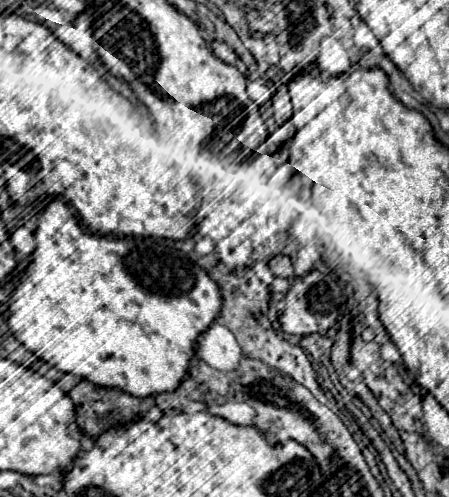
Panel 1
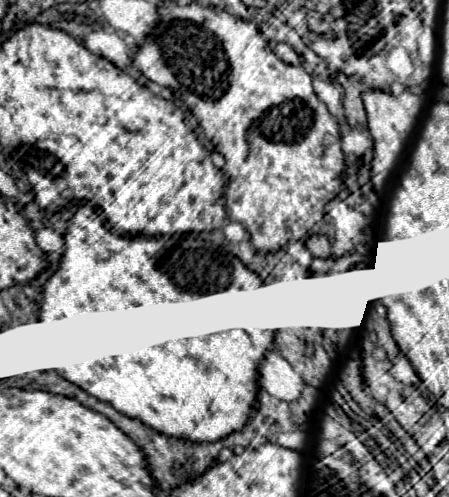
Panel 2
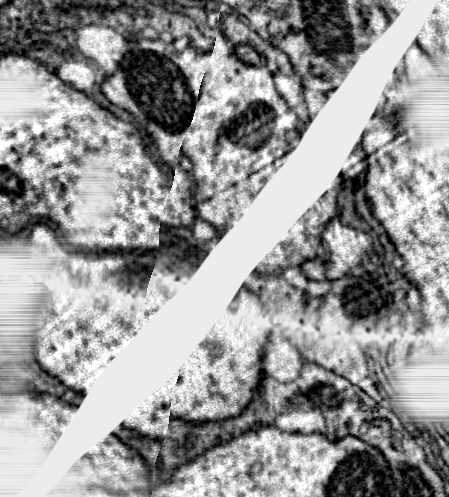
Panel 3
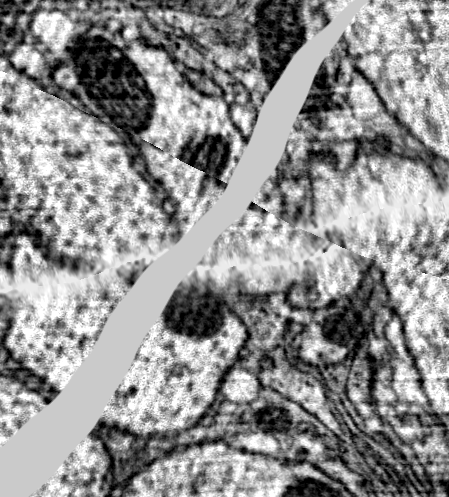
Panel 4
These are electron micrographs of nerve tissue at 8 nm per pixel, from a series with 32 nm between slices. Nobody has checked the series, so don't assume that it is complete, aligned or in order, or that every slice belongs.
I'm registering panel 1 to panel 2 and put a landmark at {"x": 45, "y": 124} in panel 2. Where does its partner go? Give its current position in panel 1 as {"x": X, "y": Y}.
{"x": 28, "y": 119}

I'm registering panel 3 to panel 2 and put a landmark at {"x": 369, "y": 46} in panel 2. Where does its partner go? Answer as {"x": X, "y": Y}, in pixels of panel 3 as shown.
{"x": 331, "y": 41}

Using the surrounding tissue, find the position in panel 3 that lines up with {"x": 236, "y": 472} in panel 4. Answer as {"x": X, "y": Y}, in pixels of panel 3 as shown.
{"x": 292, "y": 454}

